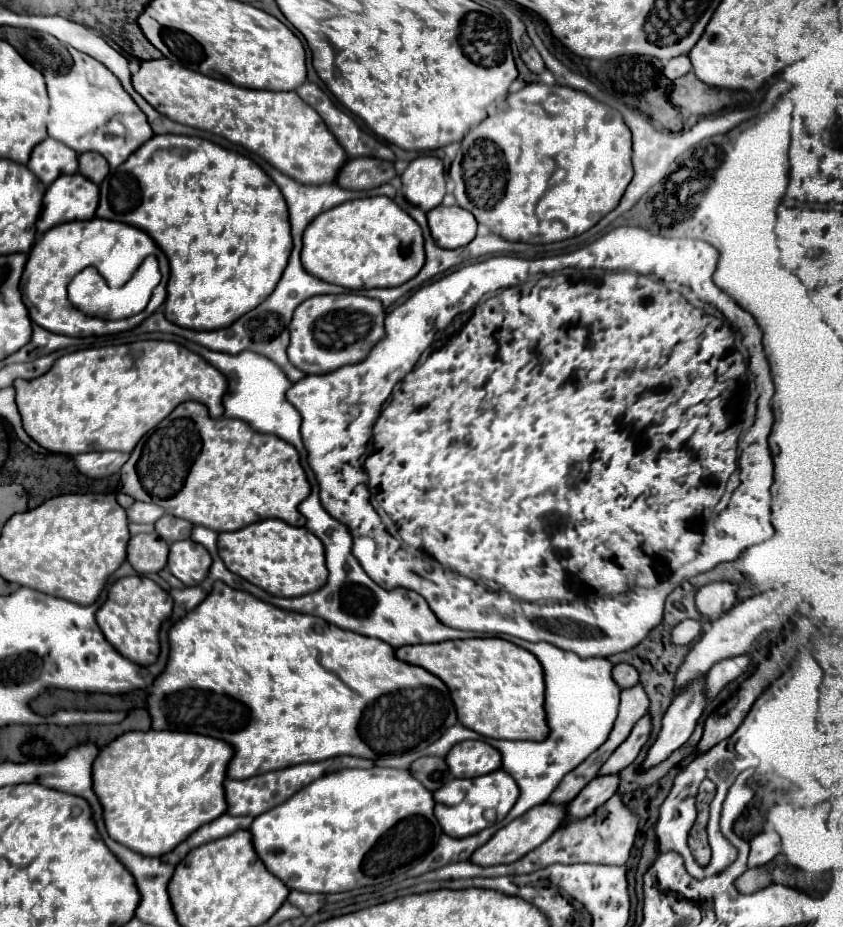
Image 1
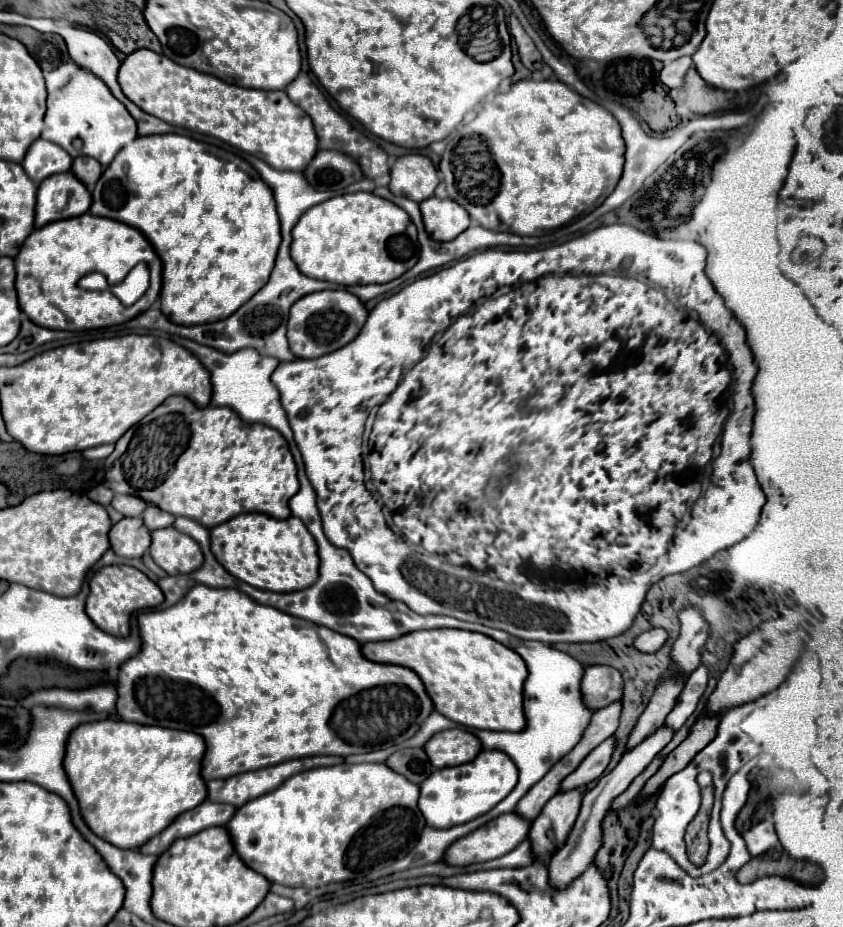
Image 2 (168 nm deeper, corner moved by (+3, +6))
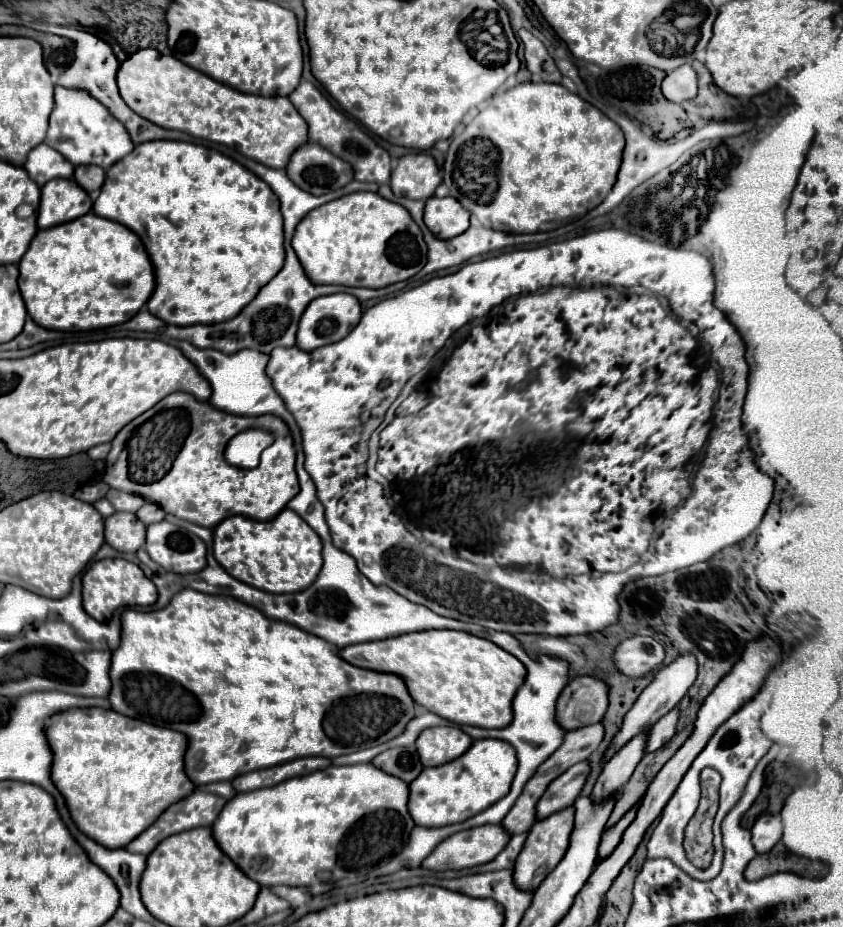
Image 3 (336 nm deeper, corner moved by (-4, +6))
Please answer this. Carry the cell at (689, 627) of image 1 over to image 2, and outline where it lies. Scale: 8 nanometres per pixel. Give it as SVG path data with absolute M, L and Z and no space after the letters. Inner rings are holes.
M658 627L658 629L650 629L650 631L646 631L646 633L640 633L640 635L636 637L634 645L636 645L636 649L640 649L642 653L654 653L654 651L658 651L658 649L664 645L664 641L666 641L666 631Z

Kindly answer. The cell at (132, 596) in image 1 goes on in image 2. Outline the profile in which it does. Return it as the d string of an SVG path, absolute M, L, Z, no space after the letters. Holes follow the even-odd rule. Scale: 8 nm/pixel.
M108 565L94 573L90 579L90 595L86 599L88 617L106 633L116 637L126 637L130 633L130 613L146 609L148 605L160 605L164 595L160 587L150 581L142 571L130 565Z

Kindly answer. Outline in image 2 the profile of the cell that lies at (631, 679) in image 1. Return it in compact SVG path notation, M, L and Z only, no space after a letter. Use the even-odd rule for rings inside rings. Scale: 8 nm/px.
M606 665L586 667L580 681L580 693L584 697L584 705L598 711L622 697L622 677L616 669Z

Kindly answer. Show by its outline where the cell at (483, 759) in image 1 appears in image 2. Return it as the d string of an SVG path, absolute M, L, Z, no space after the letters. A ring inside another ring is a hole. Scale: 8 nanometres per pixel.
M448 729L432 735L424 743L424 751L436 769L454 767L472 761L482 749L478 737L464 729Z

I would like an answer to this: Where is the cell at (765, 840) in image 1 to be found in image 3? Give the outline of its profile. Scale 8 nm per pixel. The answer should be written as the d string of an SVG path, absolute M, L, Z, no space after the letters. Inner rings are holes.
M761 815L753 829L753 845L755 845L755 851L757 853L767 853L771 851L779 839L781 839L781 819L777 815Z

